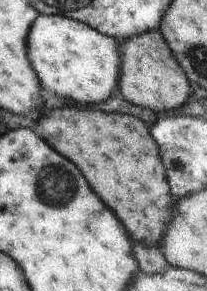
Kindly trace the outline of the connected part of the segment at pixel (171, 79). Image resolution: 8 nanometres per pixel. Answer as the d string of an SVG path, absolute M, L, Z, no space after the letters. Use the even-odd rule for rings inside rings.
M150 30L130 39L117 39L117 42L122 64L116 94L131 104L151 108L157 114L175 112L189 100L191 82L159 30Z

